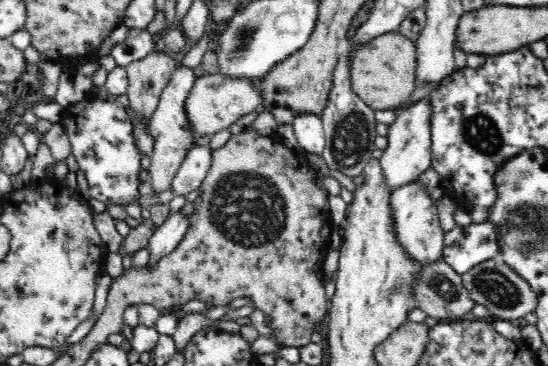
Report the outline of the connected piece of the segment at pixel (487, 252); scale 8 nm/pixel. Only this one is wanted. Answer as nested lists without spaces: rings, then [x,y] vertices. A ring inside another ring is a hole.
[[[489,220],[455,226],[444,233],[442,246],[442,260],[461,275],[500,252],[499,226]]]

